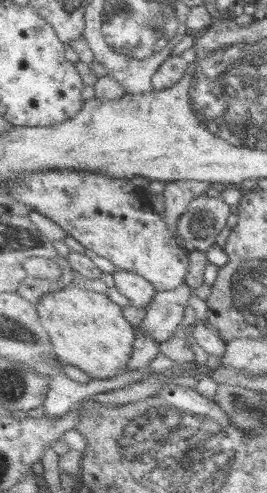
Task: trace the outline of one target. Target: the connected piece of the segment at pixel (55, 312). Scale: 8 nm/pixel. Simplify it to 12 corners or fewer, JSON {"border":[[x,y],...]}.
{"border":[[71,285],[37,308],[63,362],[129,370],[137,328],[107,293]]}

